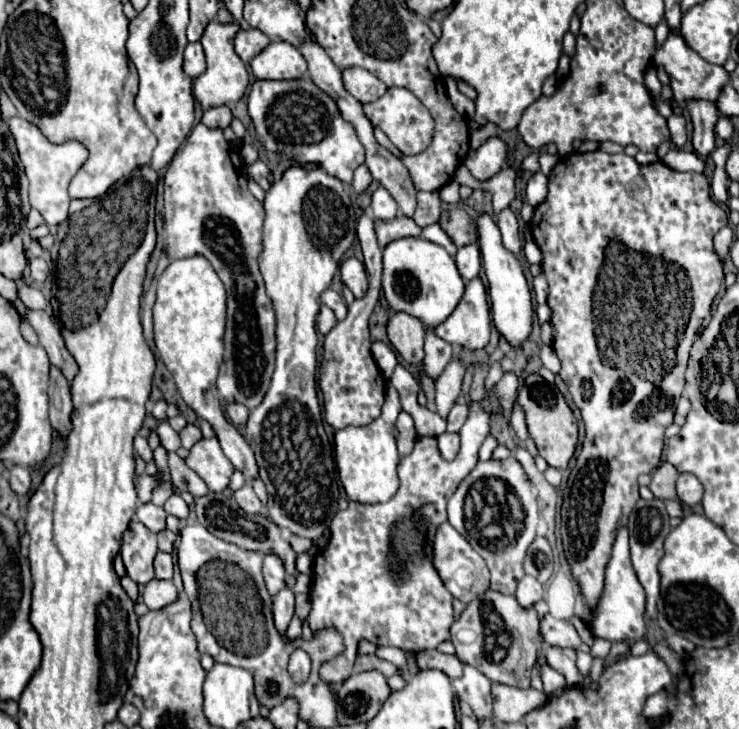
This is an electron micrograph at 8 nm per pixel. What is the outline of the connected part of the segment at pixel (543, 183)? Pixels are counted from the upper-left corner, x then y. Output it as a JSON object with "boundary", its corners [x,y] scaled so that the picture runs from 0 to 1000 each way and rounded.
{"boundary":[[[724,236],[713,252],[713,277],[724,285],[740,269],[740,241],[735,236]]]}

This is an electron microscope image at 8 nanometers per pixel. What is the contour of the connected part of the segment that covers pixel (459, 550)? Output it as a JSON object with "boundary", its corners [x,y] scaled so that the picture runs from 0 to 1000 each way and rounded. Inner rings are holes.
{"boundary":[[[608,716],[594,719],[594,724],[589,730],[589,741],[586,741],[586,776],[594,785],[602,807],[616,820],[621,820],[627,829],[635,829],[648,815],[662,809],[662,785],[659,785],[659,776],[654,774],[654,765],[637,752],[637,746]]]}

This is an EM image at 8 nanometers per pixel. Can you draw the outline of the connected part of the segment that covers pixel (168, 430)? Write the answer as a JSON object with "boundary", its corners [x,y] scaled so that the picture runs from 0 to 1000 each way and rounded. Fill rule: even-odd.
{"boundary":[[[218,579],[212,584],[212,595],[218,601],[218,609],[226,620],[237,620],[240,615],[245,615],[245,604],[242,604],[242,595],[226,582],[226,579]]]}

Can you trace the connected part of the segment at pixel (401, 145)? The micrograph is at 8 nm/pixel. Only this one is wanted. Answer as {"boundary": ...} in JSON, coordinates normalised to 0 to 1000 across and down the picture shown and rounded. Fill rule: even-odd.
{"boundary":[[[526,121],[510,140],[494,143],[494,156],[505,173],[513,173],[524,181],[524,189],[545,209],[545,211],[567,211],[572,209],[586,189],[586,162],[578,148],[548,121]]]}

